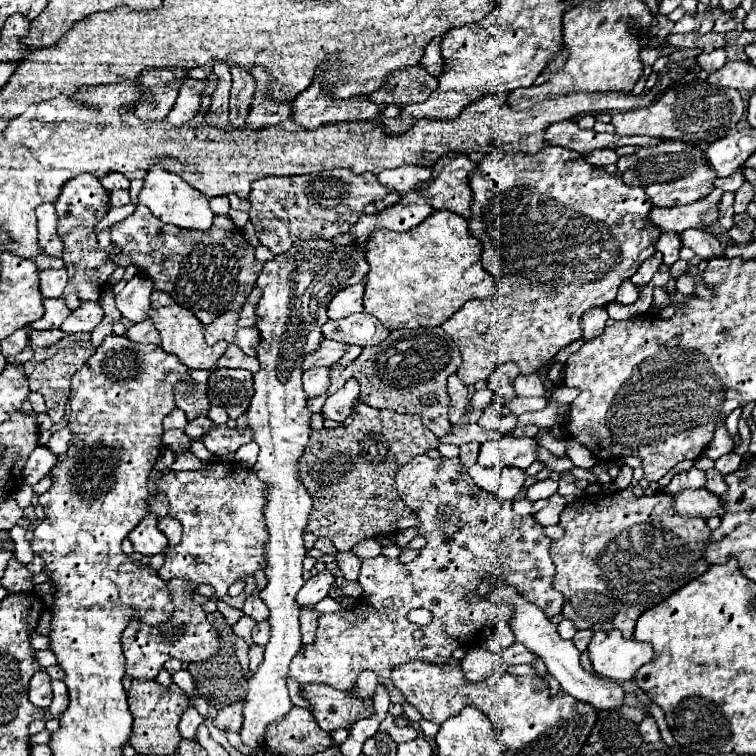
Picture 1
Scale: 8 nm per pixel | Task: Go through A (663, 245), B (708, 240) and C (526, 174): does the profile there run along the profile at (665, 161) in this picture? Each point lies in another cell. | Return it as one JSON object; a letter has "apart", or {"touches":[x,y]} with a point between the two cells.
{"A":"apart","B":"apart","C":{"touches":[639,187]}}

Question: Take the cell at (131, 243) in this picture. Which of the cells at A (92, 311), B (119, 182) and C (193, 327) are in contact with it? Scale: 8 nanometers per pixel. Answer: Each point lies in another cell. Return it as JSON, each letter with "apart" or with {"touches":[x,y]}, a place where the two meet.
{"A":"apart","B":"apart","C":{"touches":[181,305]}}

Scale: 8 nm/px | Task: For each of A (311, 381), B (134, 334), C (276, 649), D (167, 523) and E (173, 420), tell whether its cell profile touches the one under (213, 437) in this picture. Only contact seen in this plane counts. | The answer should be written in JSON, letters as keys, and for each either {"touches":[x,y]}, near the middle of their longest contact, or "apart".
{"A":"apart","B":"apart","C":{"touches":[252,432]},"D":"apart","E":"apart"}

